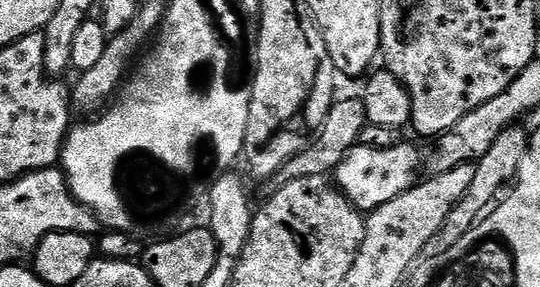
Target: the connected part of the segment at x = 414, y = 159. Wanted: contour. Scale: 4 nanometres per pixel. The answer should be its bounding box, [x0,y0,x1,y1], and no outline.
[334,140,420,212]

